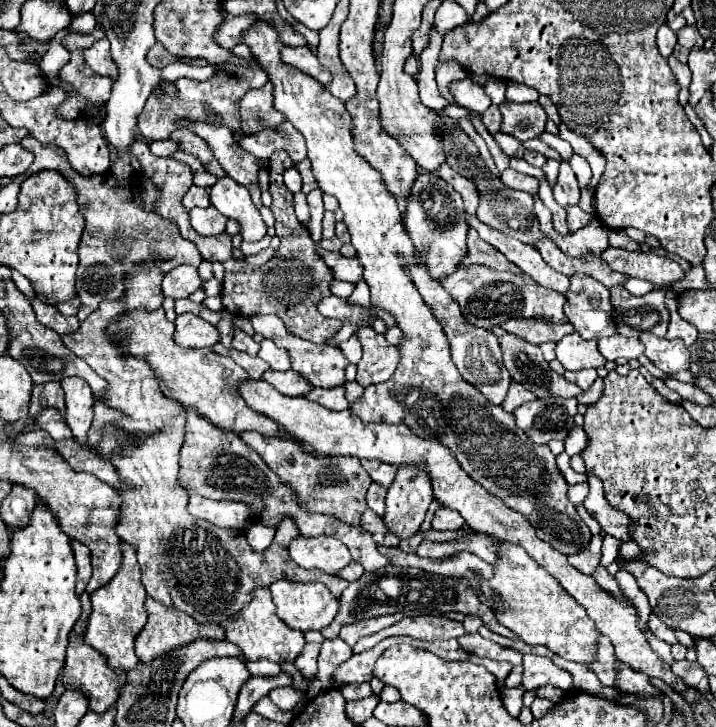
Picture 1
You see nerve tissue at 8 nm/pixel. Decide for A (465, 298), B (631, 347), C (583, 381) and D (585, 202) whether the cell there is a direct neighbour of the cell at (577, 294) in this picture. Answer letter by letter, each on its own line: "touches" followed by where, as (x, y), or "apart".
A: touches (563, 306)
B: touches (607, 336)
C: apart
D: apart

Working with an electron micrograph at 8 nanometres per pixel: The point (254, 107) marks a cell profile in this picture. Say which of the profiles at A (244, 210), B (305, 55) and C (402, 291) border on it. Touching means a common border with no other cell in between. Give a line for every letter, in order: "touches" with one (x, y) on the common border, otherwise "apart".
A: apart
B: apart
C: touches (273, 102)

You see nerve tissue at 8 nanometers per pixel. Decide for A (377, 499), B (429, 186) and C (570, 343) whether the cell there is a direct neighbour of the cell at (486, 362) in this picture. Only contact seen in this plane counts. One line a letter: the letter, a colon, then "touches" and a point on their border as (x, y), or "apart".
A: apart
B: touches (428, 273)
C: apart

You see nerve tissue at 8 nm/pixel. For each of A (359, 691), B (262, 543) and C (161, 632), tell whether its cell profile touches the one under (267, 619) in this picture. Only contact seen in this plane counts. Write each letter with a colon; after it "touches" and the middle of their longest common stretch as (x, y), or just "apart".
A: apart
B: apart
C: touches (224, 629)

